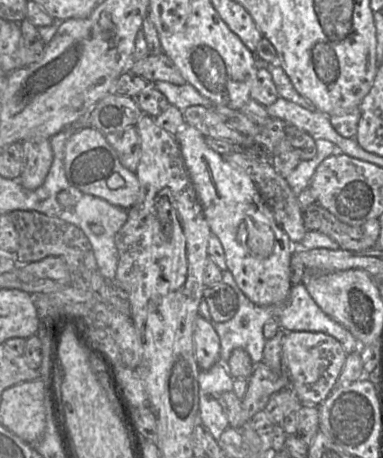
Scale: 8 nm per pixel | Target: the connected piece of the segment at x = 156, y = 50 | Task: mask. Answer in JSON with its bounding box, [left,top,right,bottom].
[129,16,186,85]

